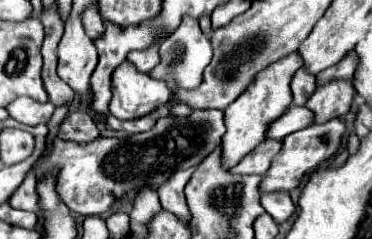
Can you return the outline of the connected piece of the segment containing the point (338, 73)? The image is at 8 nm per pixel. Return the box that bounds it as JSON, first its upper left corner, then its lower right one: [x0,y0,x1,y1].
[316,52,356,86]

